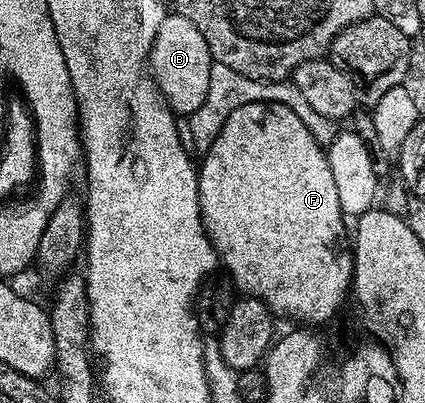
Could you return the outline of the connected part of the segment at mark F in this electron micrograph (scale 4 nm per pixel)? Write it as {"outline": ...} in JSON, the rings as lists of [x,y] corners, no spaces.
{"outline":[[[263,100],[262,102],[250,102],[246,106],[238,106],[230,118],[226,118],[226,126],[218,134],[214,146],[210,146],[208,151],[203,153],[201,163],[198,168],[200,178],[200,213],[204,219],[204,229],[208,231],[208,236],[212,244],[216,247],[216,254],[221,265],[228,267],[228,272],[232,275],[231,283],[237,289],[241,288],[241,293],[256,296],[264,301],[273,313],[284,316],[293,316],[296,322],[307,322],[309,325],[320,324],[323,320],[328,320],[336,311],[345,307],[348,294],[345,291],[345,284],[352,276],[352,266],[354,256],[351,251],[344,252],[344,223],[346,217],[338,204],[338,189],[334,186],[334,173],[330,170],[330,162],[325,145],[319,144],[314,138],[314,134],[290,110],[290,106],[285,104],[275,104],[272,100]]]}

